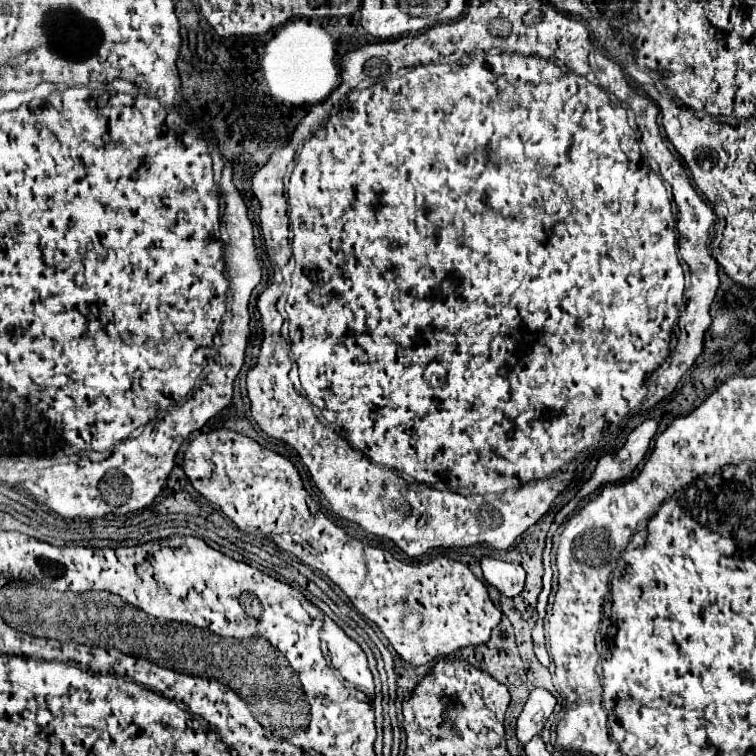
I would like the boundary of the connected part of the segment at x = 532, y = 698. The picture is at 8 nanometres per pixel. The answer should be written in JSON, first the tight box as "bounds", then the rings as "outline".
{"bounds":[517,689,555,743],"outline":[[[533,689],[517,719],[517,739],[521,743],[527,743],[531,741],[531,737],[539,735],[553,707],[555,707],[555,697],[547,689]]]}

